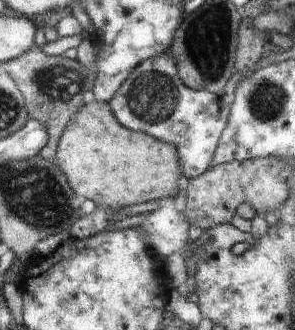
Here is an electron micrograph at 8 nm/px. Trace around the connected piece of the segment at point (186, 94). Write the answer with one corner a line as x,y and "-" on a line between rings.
170,51
156,58
145,60
136,67
115,97
111,99
109,106
122,125
173,145
177,151
177,158
182,162
182,175
188,179
201,176
212,166
213,155
220,145
221,134
224,133
229,116
229,105
224,101
221,93
194,90
185,86
184,81
178,75
177,66
173,62

